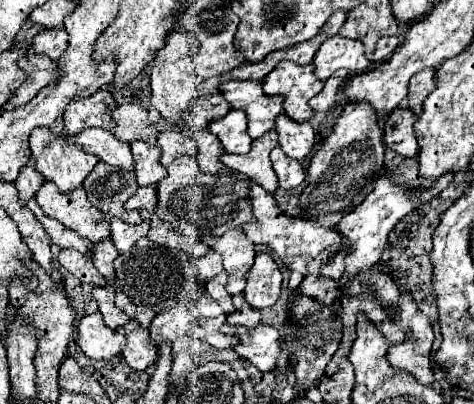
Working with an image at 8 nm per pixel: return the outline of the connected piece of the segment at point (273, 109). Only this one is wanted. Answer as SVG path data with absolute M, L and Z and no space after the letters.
M227 81L219 91L233 109L243 109L249 119L249 135L261 137L275 127L275 117L283 113L283 99L279 95L265 97L259 81Z

